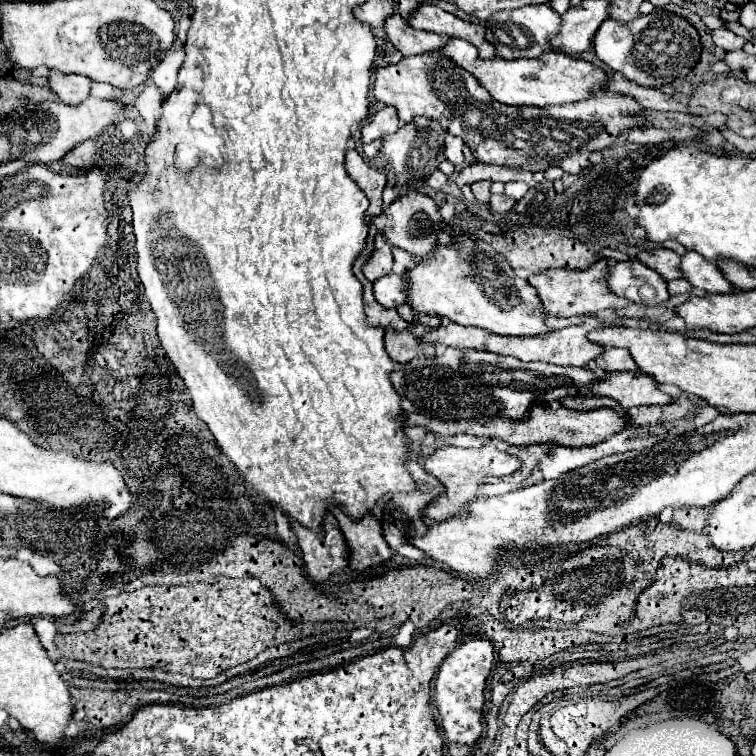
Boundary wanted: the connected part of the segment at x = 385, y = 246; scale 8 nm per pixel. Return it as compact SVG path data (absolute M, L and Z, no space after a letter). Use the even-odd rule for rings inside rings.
M376 236L376 250L364 266L364 276L370 282L374 282L374 280L390 274L392 262L394 262L394 258L392 258L392 252L390 252L390 244L382 236Z

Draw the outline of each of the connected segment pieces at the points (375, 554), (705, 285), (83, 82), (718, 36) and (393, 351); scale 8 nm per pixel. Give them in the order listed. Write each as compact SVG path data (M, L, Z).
M334 508L332 512L338 518L338 524L342 526L342 534L346 536L346 542L350 544L350 568L356 572L364 572L376 564L388 562L392 558L392 550L384 540L382 524L376 516L368 514L358 524L352 520L346 520L346 514L340 508Z
M686 252L682 256L680 268L684 272L684 278L698 290L710 292L710 294L728 294L732 292L732 284L726 280L722 270L708 262L698 252Z
M50 70L48 82L50 82L50 90L54 90L60 96L60 100L70 106L82 104L90 96L90 88L92 88L90 78L78 74L62 74L58 70Z
M712 30L712 40L716 46L724 48L726 52L732 52L732 50L742 50L742 46L746 44L746 40L742 36L736 36L734 32L730 30Z
M386 332L386 350L390 350L390 358L398 364L408 364L416 356L434 356L434 344L426 344L410 336L410 332Z

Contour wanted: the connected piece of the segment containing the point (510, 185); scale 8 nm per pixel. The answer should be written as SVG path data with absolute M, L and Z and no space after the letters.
M507 182L504 186L504 192L510 198L516 198L516 202L520 200L528 191L529 186L525 182Z

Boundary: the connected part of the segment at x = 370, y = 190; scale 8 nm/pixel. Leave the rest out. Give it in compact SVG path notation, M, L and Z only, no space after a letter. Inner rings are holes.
M356 150L346 152L346 172L370 200L370 208L366 210L366 216L376 218L382 212L382 190L386 184L386 176L370 168Z

